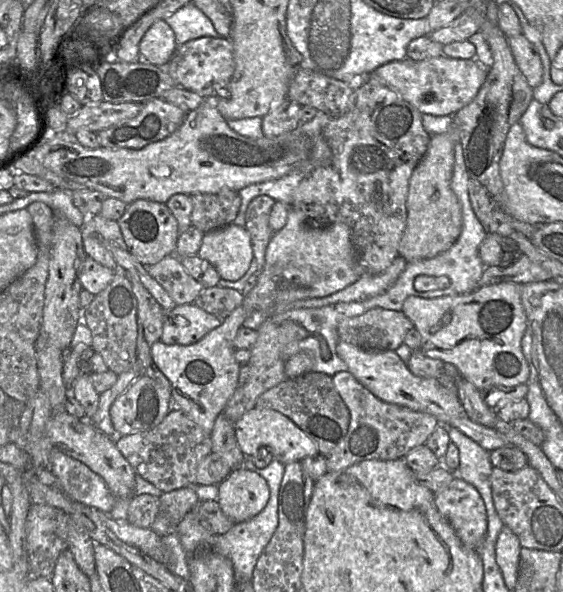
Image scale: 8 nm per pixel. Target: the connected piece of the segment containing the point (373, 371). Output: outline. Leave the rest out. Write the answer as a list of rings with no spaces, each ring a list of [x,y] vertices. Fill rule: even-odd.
[[[345,341],[336,346],[337,355],[348,365],[350,373],[379,399],[435,416],[439,424],[465,414],[457,395],[437,380],[414,375],[395,350],[370,351]]]

